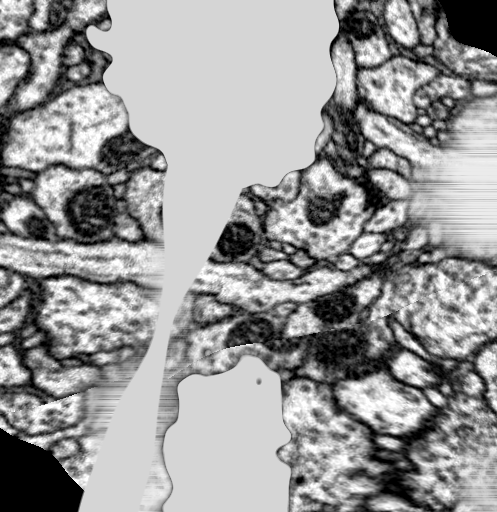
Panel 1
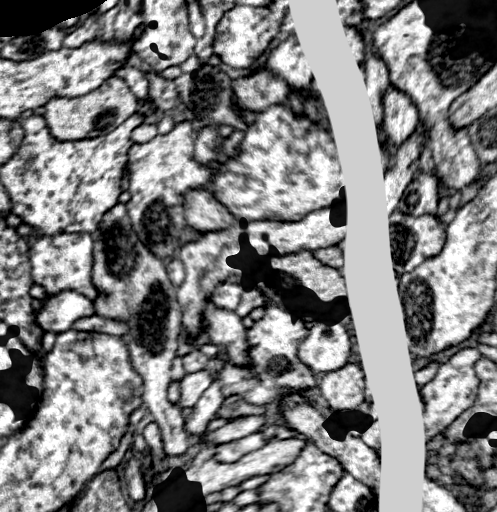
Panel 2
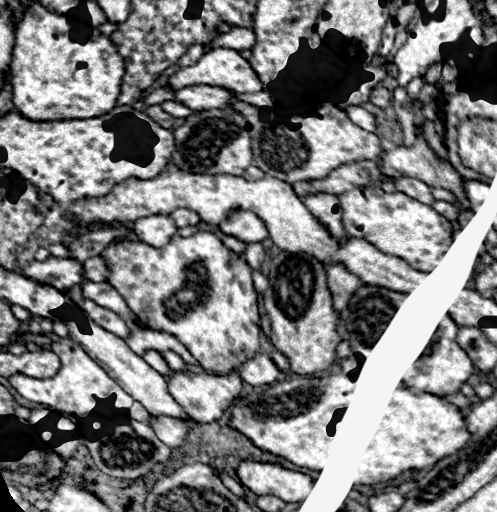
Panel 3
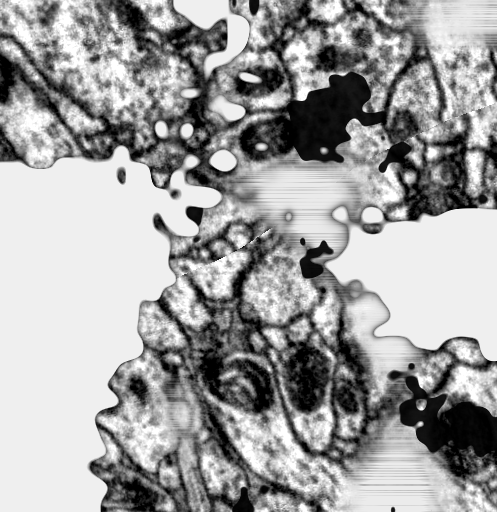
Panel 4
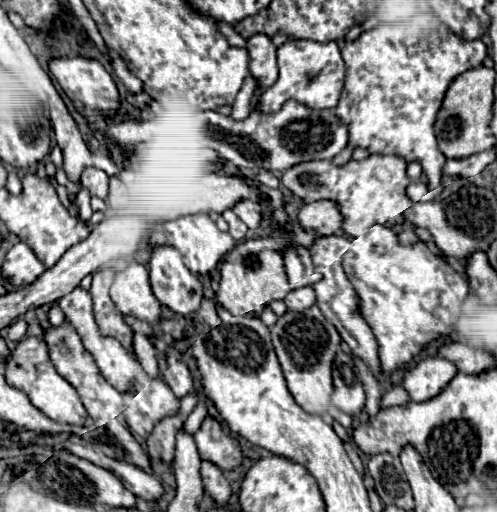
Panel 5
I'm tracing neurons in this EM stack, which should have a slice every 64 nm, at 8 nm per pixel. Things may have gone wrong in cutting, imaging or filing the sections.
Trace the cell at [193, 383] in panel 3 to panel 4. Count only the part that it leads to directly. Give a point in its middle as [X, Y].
[150, 320]

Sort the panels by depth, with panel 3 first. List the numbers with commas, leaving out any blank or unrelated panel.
3, 1, 2, 5, 4

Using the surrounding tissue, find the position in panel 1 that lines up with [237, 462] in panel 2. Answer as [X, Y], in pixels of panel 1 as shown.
[405, 153]

